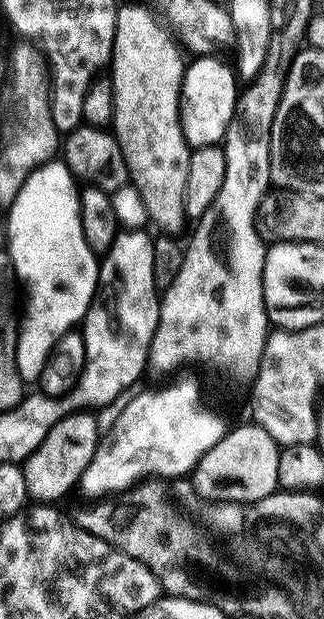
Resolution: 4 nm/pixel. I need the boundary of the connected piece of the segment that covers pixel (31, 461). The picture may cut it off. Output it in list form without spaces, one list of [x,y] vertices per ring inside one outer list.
[[[92,411],[71,413],[62,418],[38,443],[38,447],[22,463],[29,498],[36,503],[56,503],[59,497],[67,495],[80,484],[80,477],[86,471],[90,459],[94,459],[100,446],[102,428],[96,422],[97,414]]]

